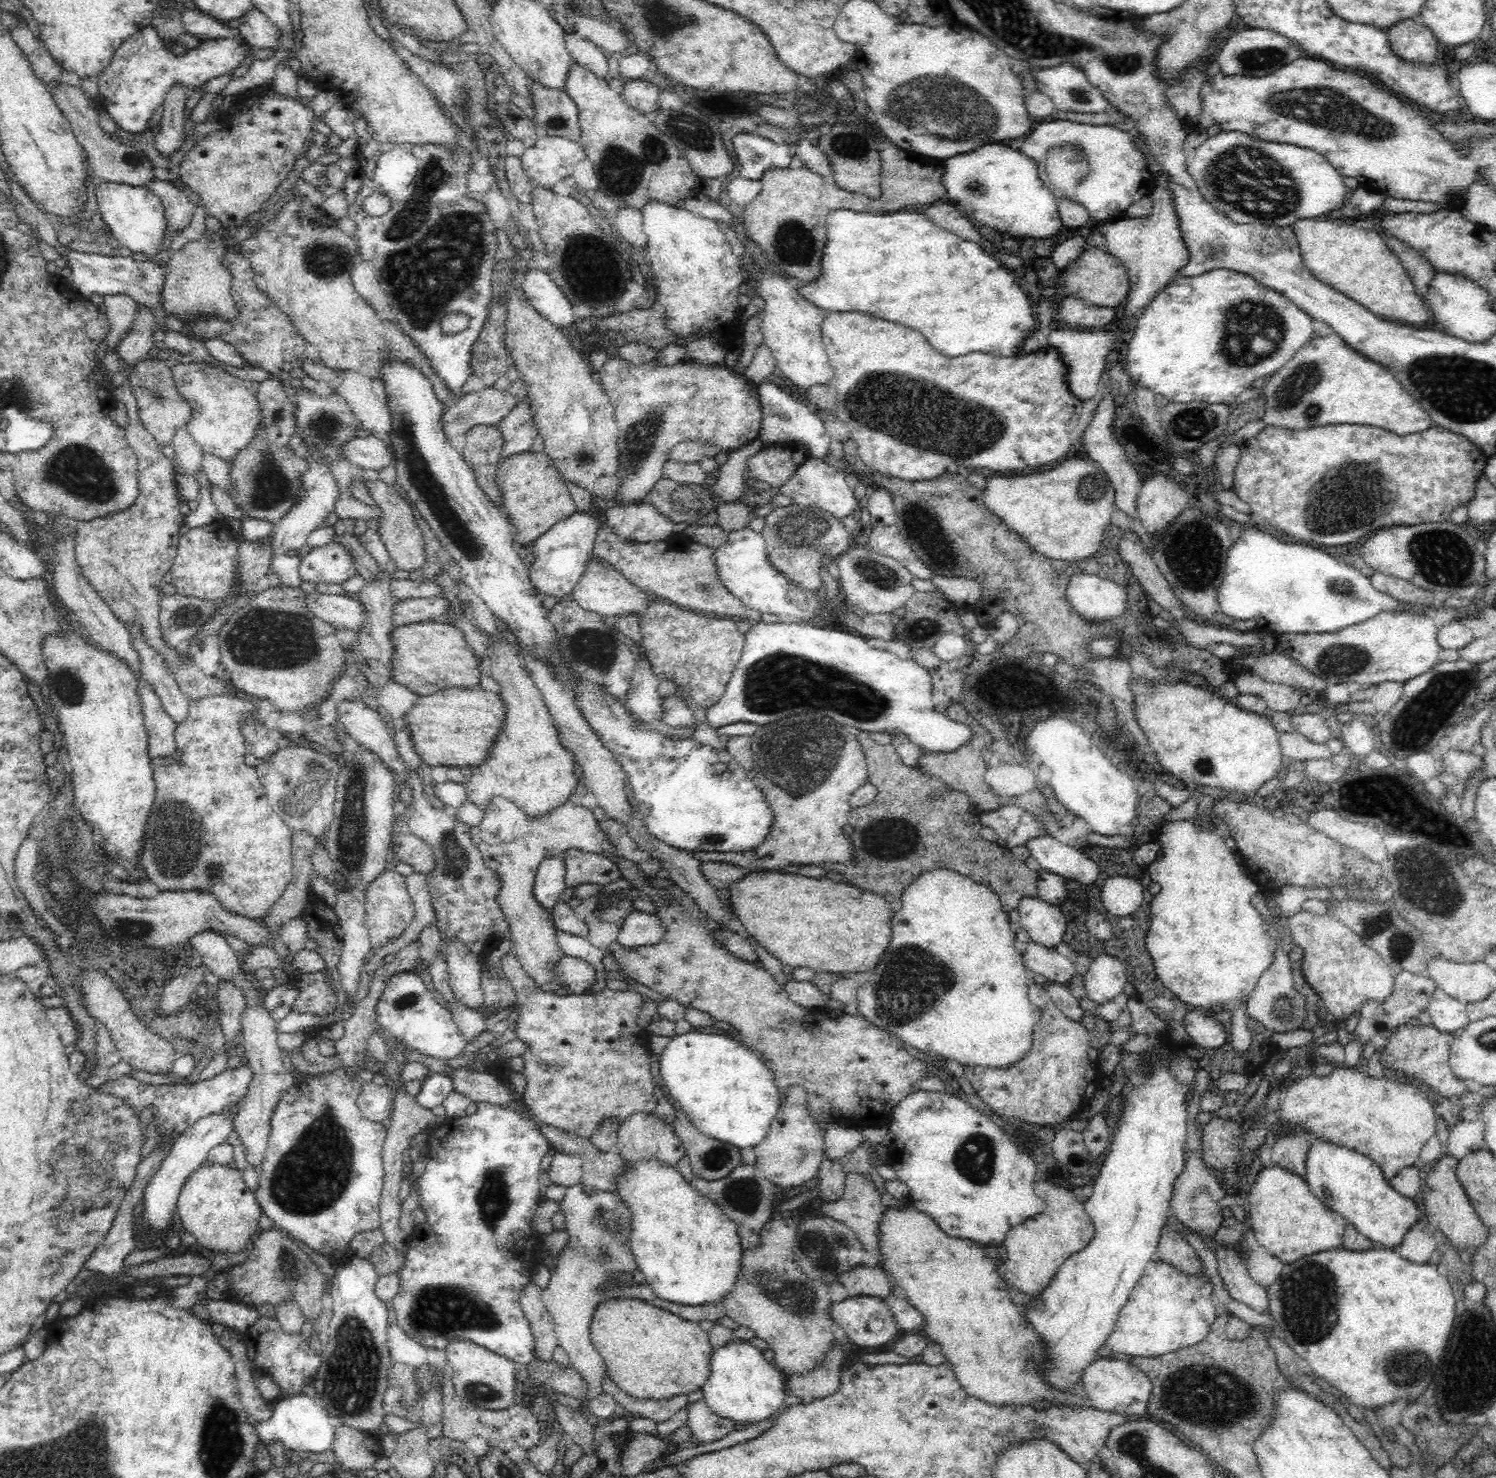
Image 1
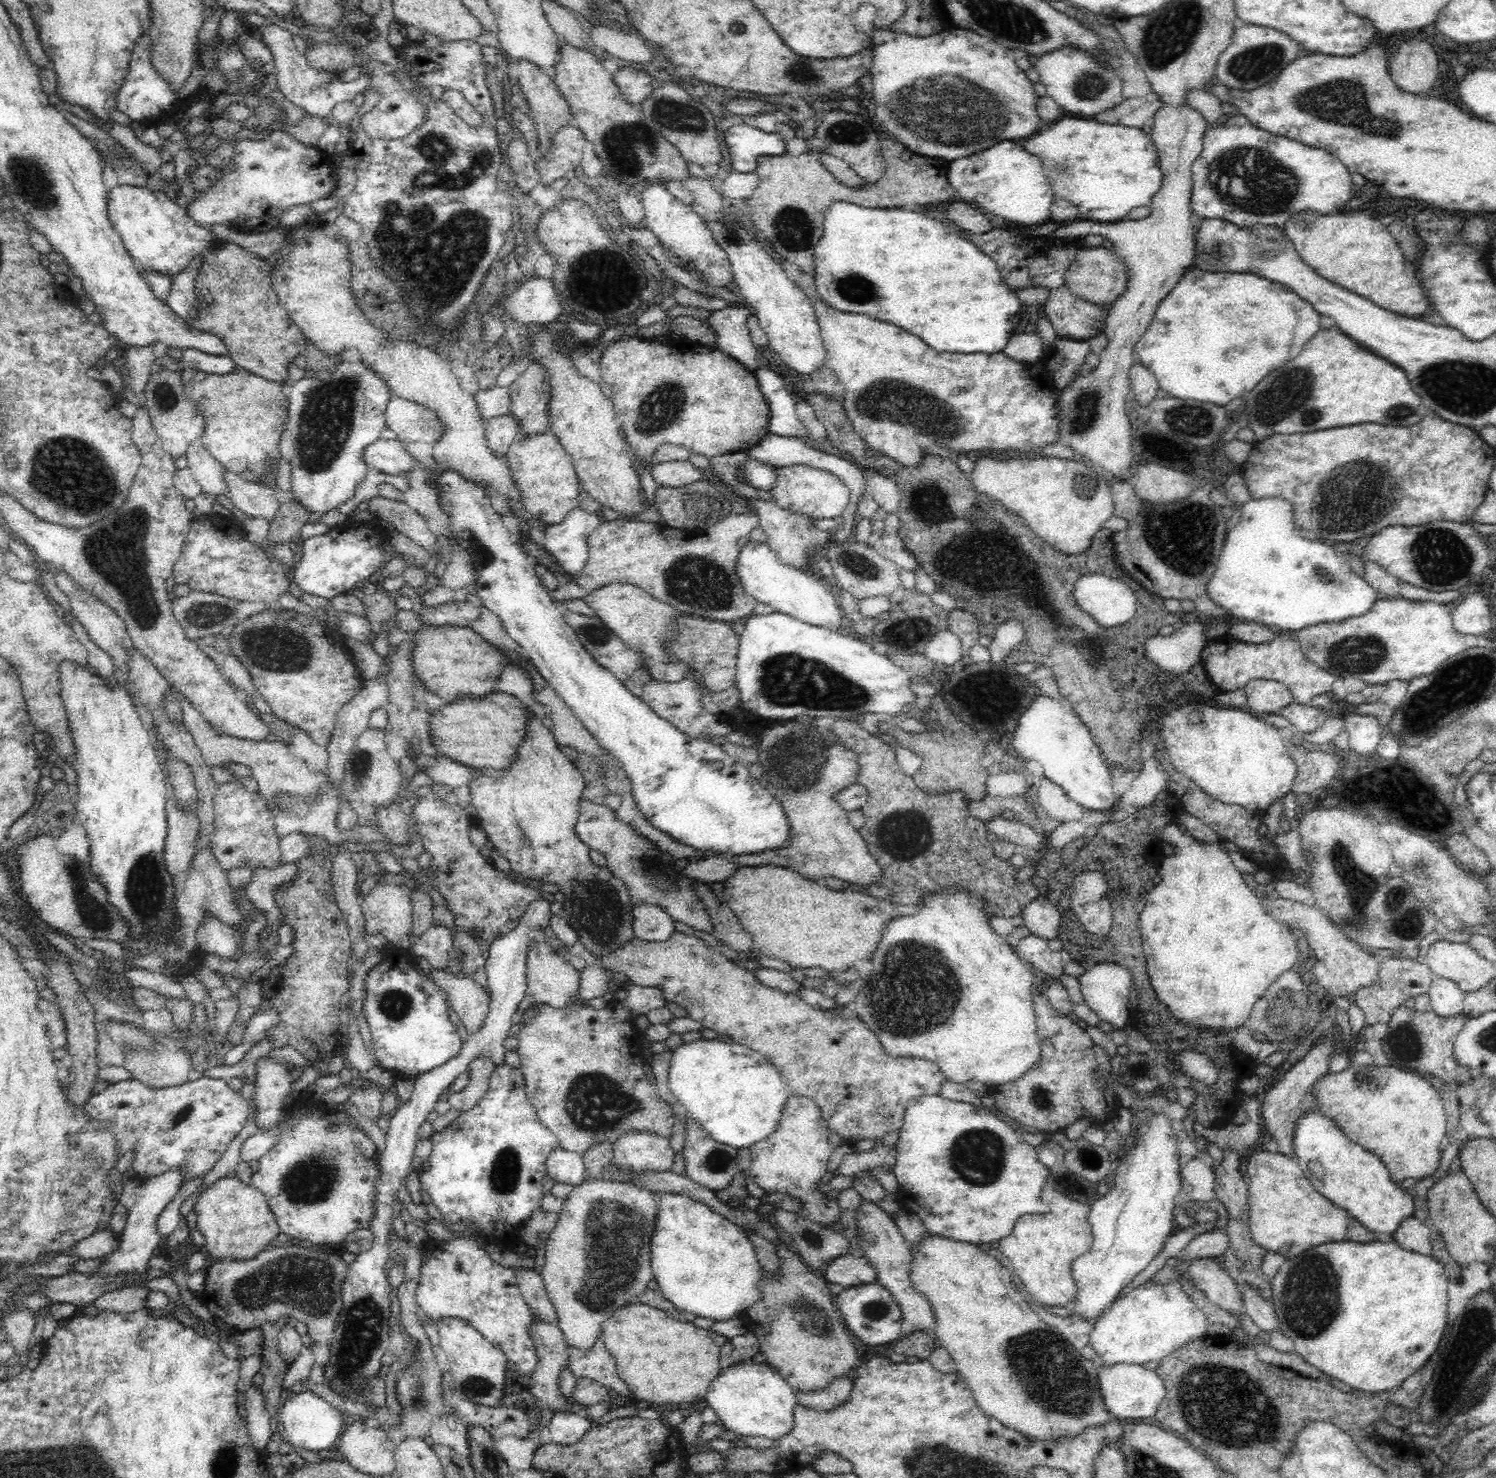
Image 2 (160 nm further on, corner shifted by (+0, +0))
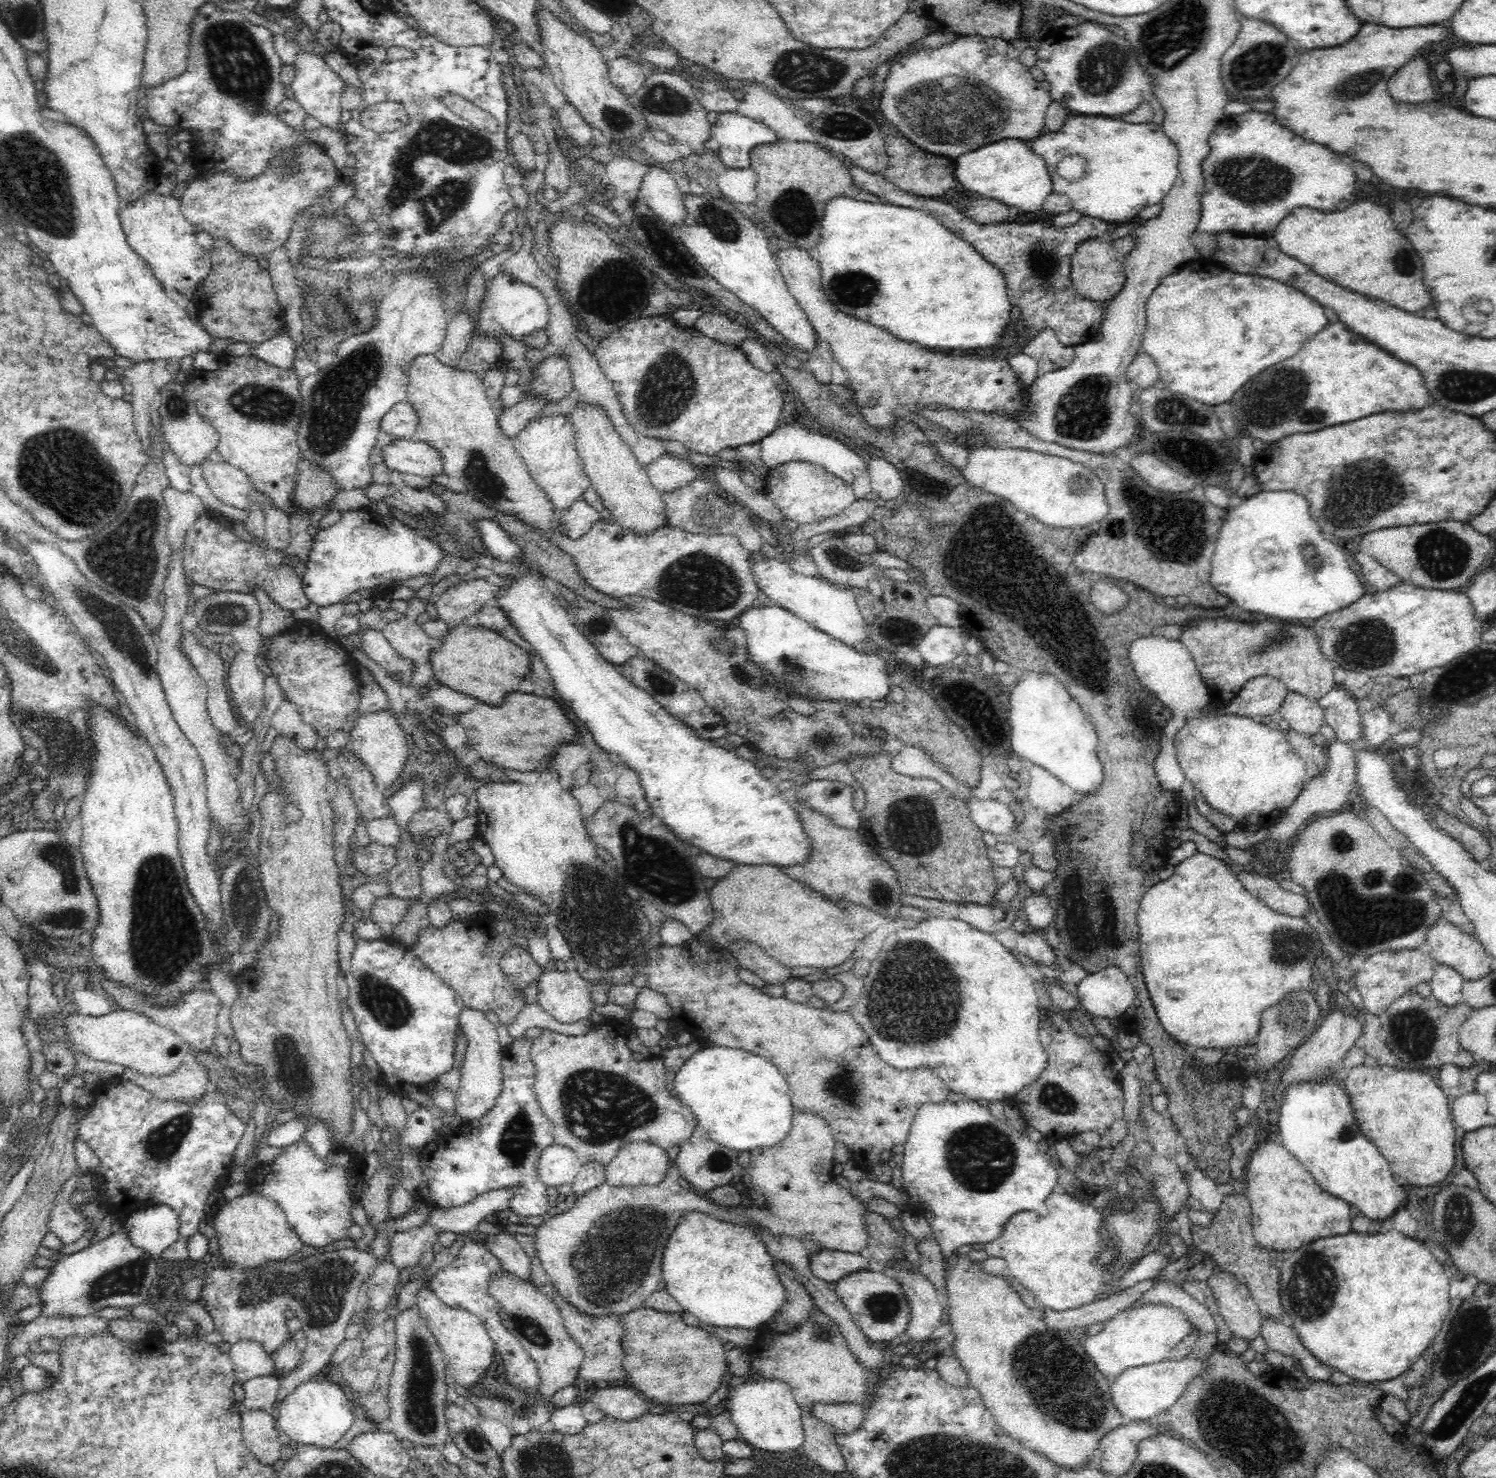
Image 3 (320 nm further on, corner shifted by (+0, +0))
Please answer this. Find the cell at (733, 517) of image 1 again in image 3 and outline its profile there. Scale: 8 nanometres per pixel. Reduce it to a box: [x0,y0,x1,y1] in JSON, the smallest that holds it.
[548,520,758,623]

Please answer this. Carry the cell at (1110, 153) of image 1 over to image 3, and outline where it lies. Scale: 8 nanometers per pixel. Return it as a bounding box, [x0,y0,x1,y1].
[1031,116,1179,224]

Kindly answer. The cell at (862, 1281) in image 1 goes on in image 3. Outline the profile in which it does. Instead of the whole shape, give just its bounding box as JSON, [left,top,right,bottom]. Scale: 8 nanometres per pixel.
[808,1248,868,1282]

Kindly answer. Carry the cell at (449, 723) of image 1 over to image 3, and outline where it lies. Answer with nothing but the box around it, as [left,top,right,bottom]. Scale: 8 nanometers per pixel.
[454,690,580,772]

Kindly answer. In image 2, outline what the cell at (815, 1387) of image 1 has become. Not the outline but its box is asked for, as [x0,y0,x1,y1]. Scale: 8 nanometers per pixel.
[796,1378,854,1412]

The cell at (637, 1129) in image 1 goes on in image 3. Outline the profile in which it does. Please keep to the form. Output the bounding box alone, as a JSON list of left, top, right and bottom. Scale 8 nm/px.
[605,1144,668,1187]

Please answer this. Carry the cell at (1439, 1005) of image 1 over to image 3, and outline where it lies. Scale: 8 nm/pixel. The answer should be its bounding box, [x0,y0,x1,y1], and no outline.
[1428,964,1464,1006]

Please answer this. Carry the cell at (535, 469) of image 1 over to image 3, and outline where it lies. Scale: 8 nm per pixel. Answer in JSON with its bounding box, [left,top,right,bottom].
[514,416,592,512]

